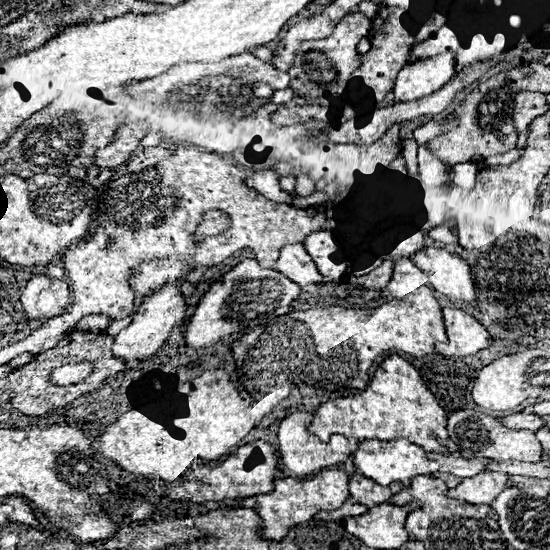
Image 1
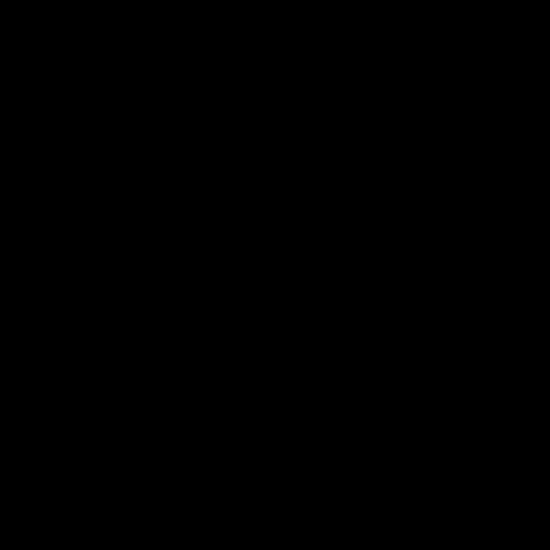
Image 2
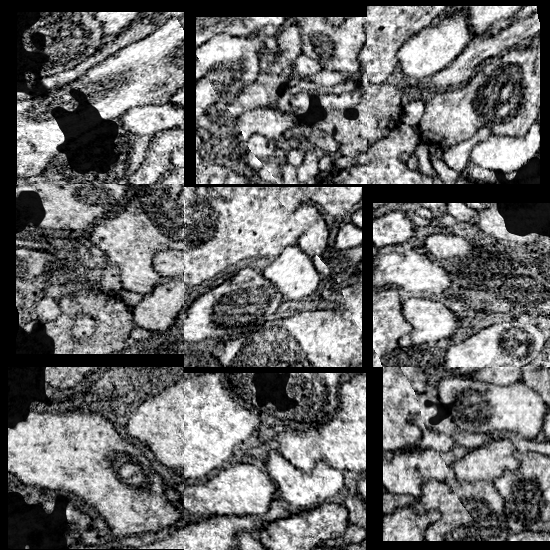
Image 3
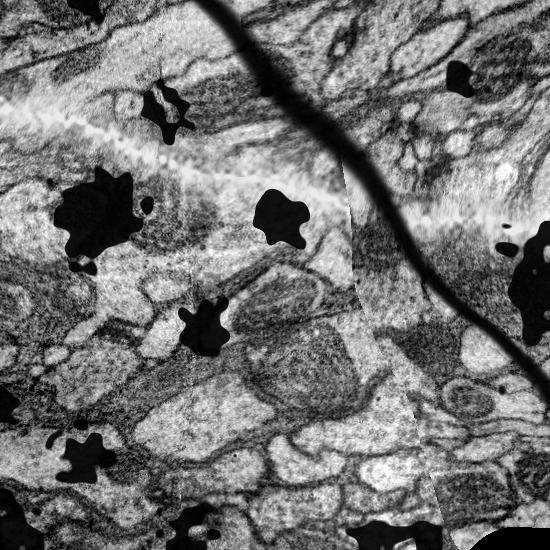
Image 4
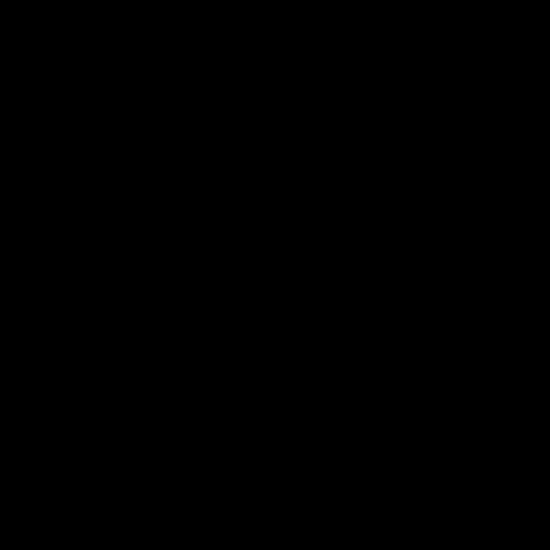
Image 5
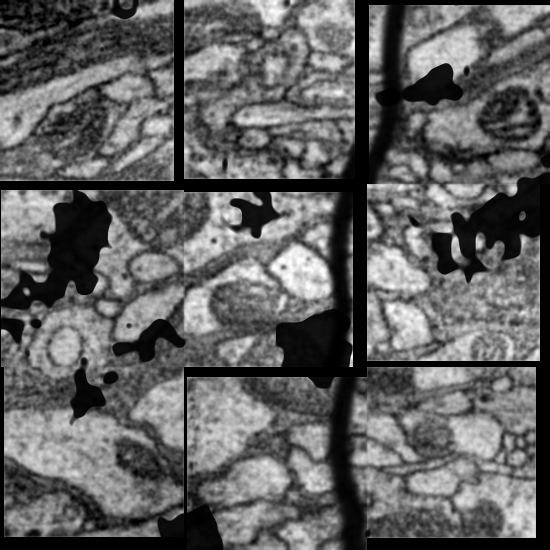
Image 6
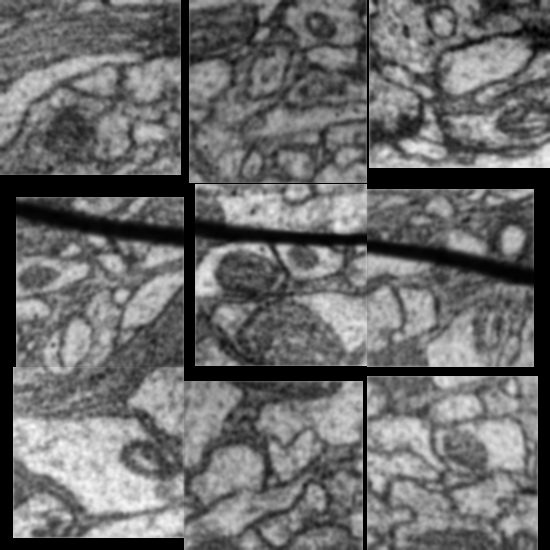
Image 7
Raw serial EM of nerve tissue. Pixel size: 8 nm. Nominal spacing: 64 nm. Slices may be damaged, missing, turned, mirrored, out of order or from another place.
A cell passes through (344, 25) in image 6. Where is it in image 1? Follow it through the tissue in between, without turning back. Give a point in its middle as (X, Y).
(320, 67)

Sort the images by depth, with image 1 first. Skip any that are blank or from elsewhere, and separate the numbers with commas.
1, 4, 3, 6, 7

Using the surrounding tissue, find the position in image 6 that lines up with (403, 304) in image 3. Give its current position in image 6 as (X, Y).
(382, 304)

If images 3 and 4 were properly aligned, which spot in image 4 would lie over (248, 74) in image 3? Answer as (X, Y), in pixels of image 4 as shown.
(231, 93)

